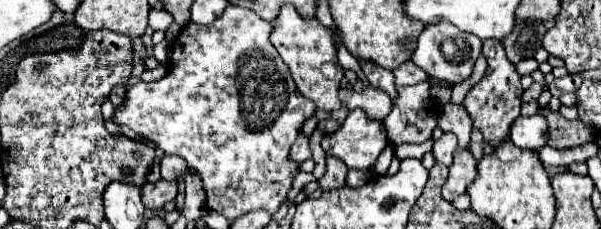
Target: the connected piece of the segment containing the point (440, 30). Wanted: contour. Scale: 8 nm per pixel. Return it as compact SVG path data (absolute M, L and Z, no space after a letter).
M438 22L422 30L412 62L418 68L422 68L430 78L436 78L440 82L448 82L454 86L470 78L474 62L480 56L480 52L482 52L482 40L478 36L462 32L456 26L450 26L448 22Z

